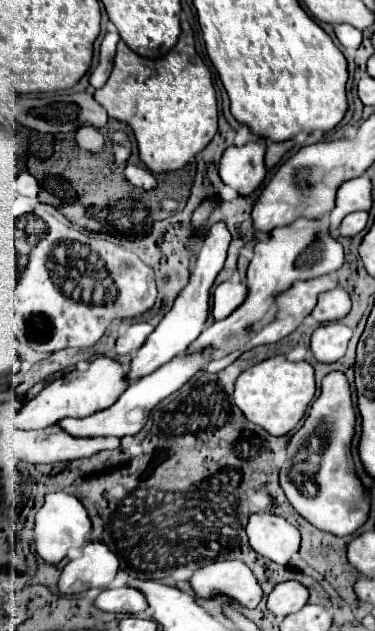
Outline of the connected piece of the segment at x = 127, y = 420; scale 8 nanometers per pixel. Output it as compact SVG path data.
M205 348L201 352L193 352L193 354L181 354L177 358L173 358L169 364L161 366L159 370L155 370L153 374L147 374L145 378L137 378L135 382L129 384L129 388L117 398L117 402L93 416L87 418L63 418L59 422L59 426L79 438L93 438L93 436L129 436L129 434L137 434L145 424L147 418L151 414L151 410L165 400L167 396L171 396L173 392L177 392L185 382L189 382L189 378L193 378L197 372L203 370L203 366L213 358L213 348Z

